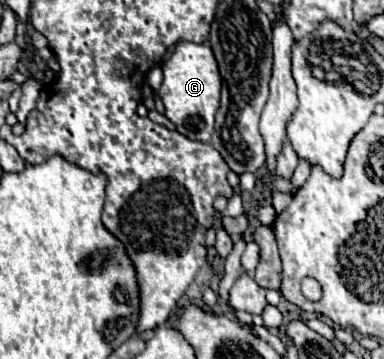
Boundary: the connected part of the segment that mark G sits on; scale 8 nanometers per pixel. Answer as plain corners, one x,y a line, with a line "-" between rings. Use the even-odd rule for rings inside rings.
180,40
174,46
174,52
170,54
170,58
164,62
162,72
164,72
164,82
158,94
164,102
166,118
174,122
176,130
182,136
190,140
210,142
210,136
214,132
214,116
220,106
220,88
222,88
222,78
218,74
218,62
210,46

